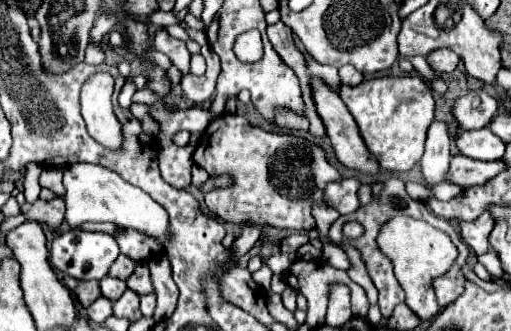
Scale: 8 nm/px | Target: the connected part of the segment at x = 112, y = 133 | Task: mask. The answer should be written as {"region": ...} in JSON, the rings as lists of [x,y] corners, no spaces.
{"region":[[[105,72],[93,74],[81,90],[81,114],[89,134],[109,148],[121,146],[121,124],[111,106],[113,78]]]}

